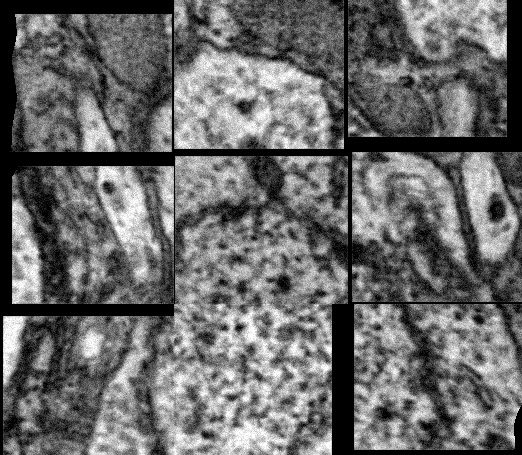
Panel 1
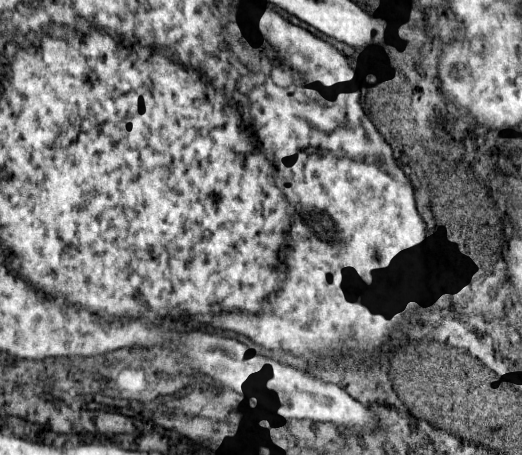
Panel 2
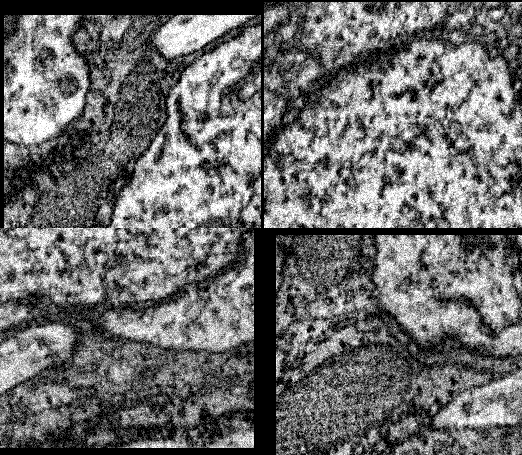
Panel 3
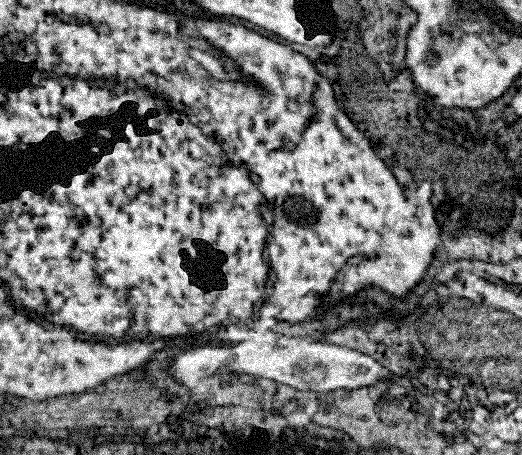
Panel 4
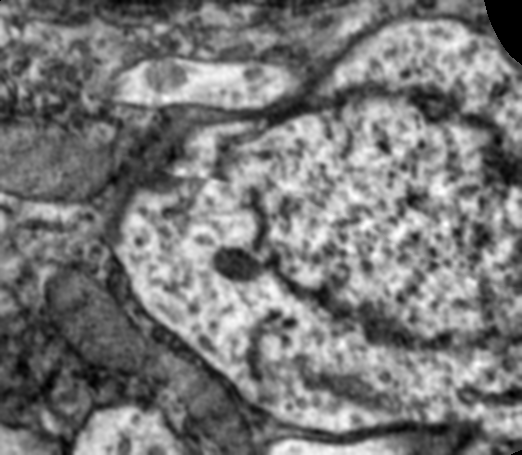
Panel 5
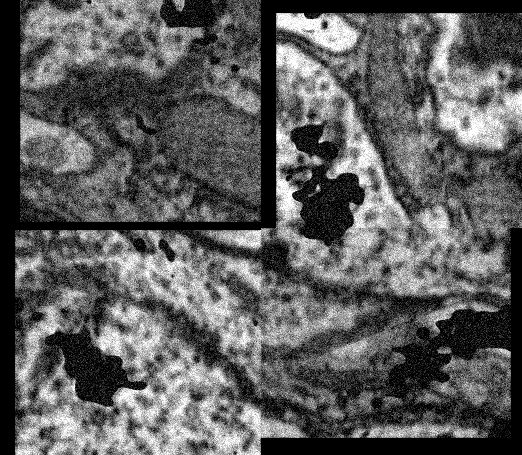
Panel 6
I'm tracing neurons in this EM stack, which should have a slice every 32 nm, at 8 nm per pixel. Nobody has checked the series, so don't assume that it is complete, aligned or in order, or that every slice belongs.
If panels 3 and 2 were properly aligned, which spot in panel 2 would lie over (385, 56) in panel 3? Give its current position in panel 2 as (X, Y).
(138, 54)

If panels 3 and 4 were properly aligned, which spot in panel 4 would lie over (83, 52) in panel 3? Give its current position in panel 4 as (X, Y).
(412, 30)

